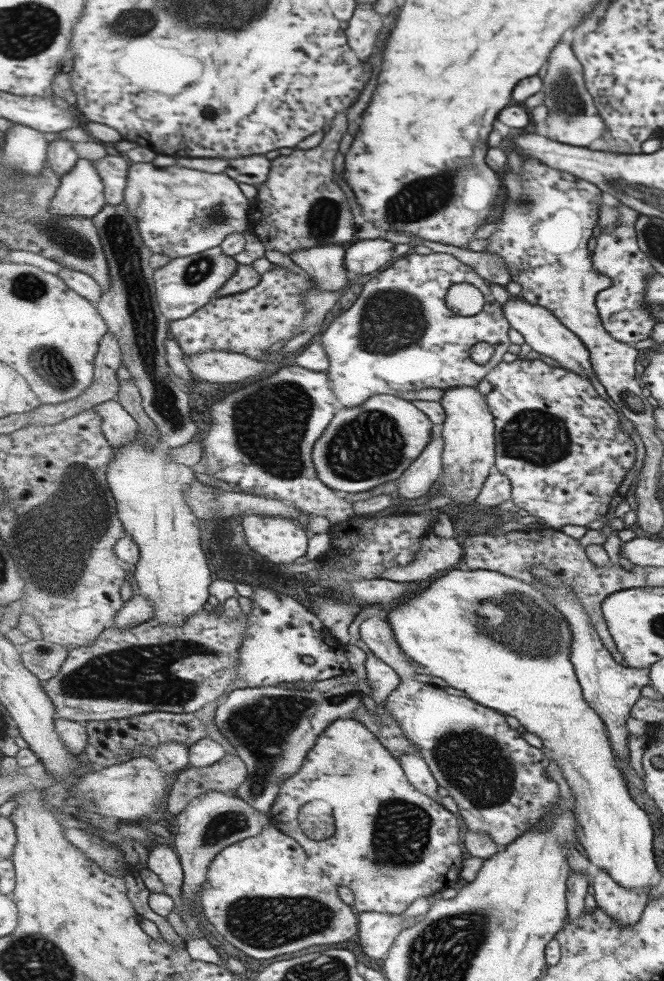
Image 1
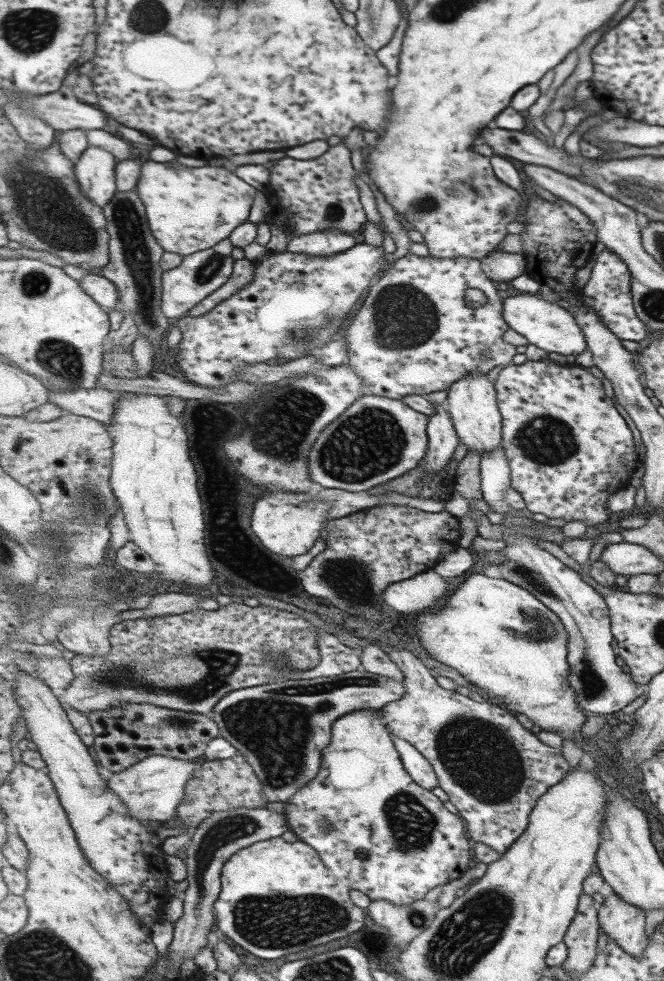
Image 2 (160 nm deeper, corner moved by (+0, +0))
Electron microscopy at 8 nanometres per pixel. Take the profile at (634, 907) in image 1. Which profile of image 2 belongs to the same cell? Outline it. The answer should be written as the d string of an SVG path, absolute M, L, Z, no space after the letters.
M614 892L599 907L598 917L602 931L625 952L638 958L646 954L648 947L645 913L645 910L629 904Z

